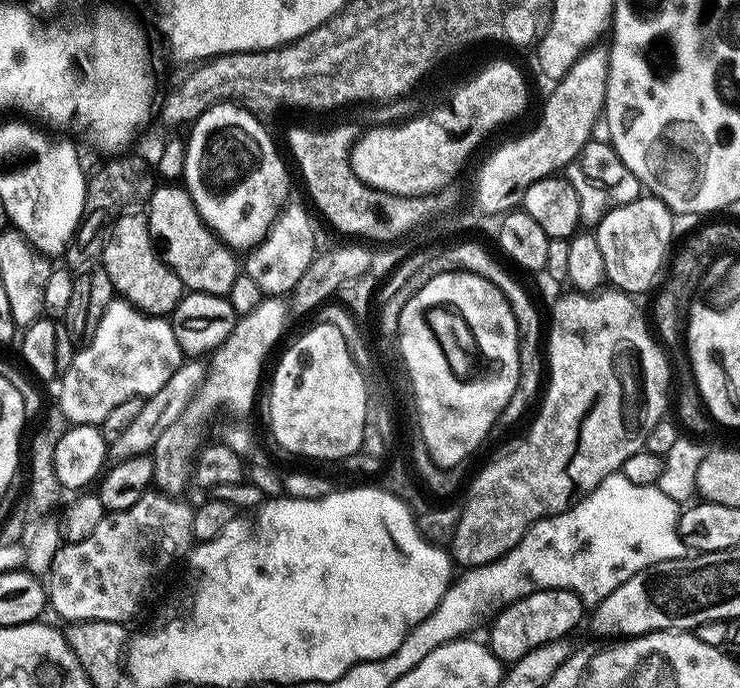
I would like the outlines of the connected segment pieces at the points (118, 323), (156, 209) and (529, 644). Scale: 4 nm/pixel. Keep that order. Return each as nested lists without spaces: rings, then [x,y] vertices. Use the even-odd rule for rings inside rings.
[[[114,298],[106,306],[106,314],[102,314],[94,338],[73,355],[70,366],[59,377],[59,408],[69,425],[103,425],[106,414],[121,402],[135,396],[147,398],[158,394],[181,363],[178,338],[174,338],[172,325],[165,317],[148,316],[129,300]]]
[[[176,182],[161,183],[146,201],[146,215],[150,238],[156,245],[156,251],[164,259],[166,266],[170,266],[170,270],[174,270],[178,278],[182,278],[188,292],[228,295],[230,286],[234,286],[234,278],[242,275],[241,261],[237,253],[200,217],[186,187]]]
[[[542,590],[535,592],[510,606],[506,606],[498,615],[492,617],[490,627],[487,629],[487,631],[489,630],[488,637],[486,637],[488,649],[499,658],[501,664],[510,666],[514,662],[518,662],[518,658],[522,658],[525,654],[530,654],[530,650],[538,650],[538,646],[546,646],[546,642],[554,642],[555,640],[571,637],[573,635],[571,632],[579,626],[584,612],[586,616],[586,606],[581,603],[573,592],[568,590]]]

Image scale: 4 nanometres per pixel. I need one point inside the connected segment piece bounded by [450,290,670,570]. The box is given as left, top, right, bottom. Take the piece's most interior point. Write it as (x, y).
(606, 376)

